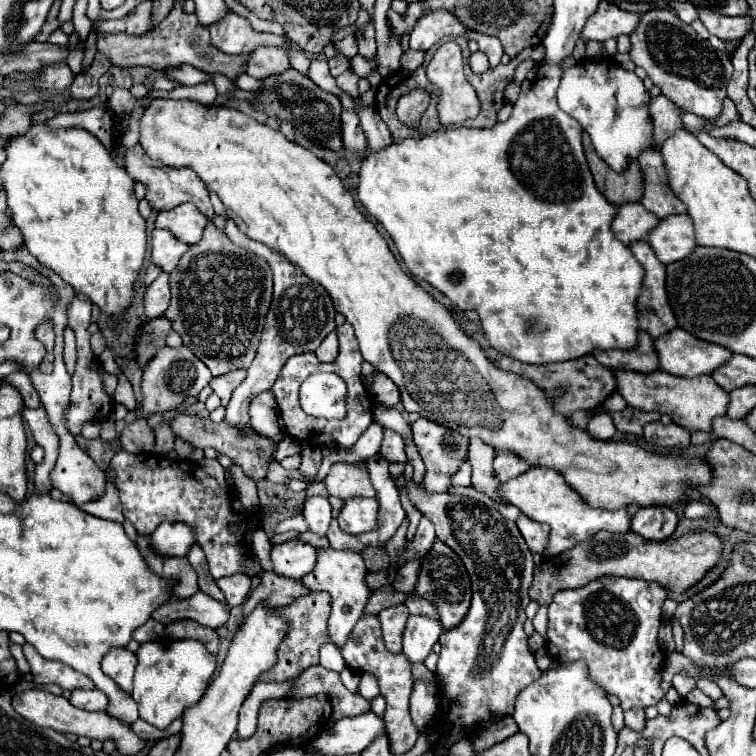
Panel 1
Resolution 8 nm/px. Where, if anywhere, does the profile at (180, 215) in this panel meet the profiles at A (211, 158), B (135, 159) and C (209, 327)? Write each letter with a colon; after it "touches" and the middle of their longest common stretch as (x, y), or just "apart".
A: apart
B: touches (193, 205)
C: touches (202, 235)

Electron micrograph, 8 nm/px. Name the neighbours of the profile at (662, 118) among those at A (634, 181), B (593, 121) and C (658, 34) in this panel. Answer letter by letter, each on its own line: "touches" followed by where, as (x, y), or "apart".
A: apart
B: touches (651, 122)
C: touches (672, 101)

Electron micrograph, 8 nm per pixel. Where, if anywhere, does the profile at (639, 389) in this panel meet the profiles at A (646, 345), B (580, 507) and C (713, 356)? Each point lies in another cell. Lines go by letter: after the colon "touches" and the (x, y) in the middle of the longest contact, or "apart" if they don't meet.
A: touches (636, 371)
B: apart
C: touches (683, 376)

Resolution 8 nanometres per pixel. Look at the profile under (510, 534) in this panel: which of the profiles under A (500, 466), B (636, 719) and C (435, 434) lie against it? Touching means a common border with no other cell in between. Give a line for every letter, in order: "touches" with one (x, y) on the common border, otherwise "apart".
A: apart
B: apart
C: touches (434, 491)

